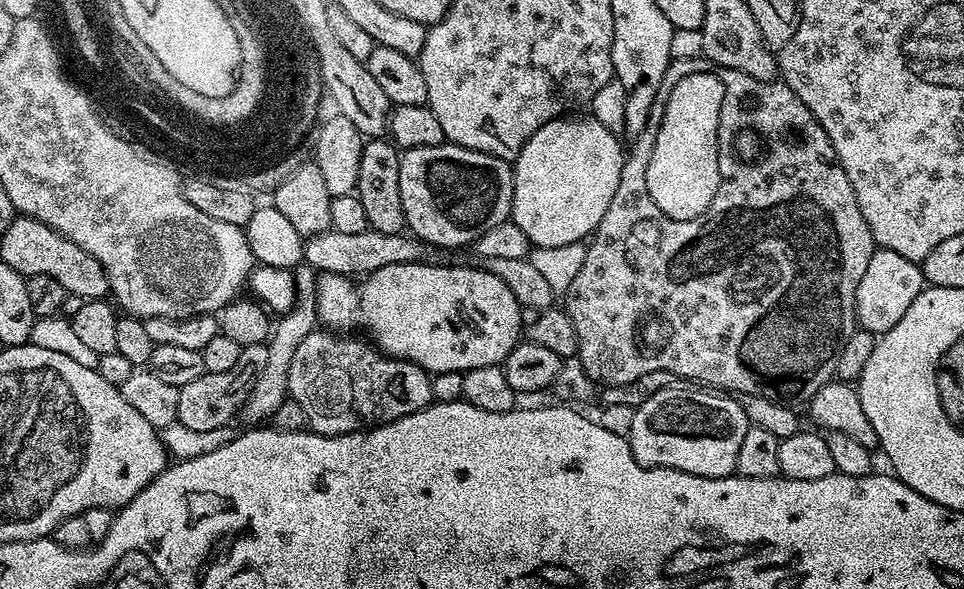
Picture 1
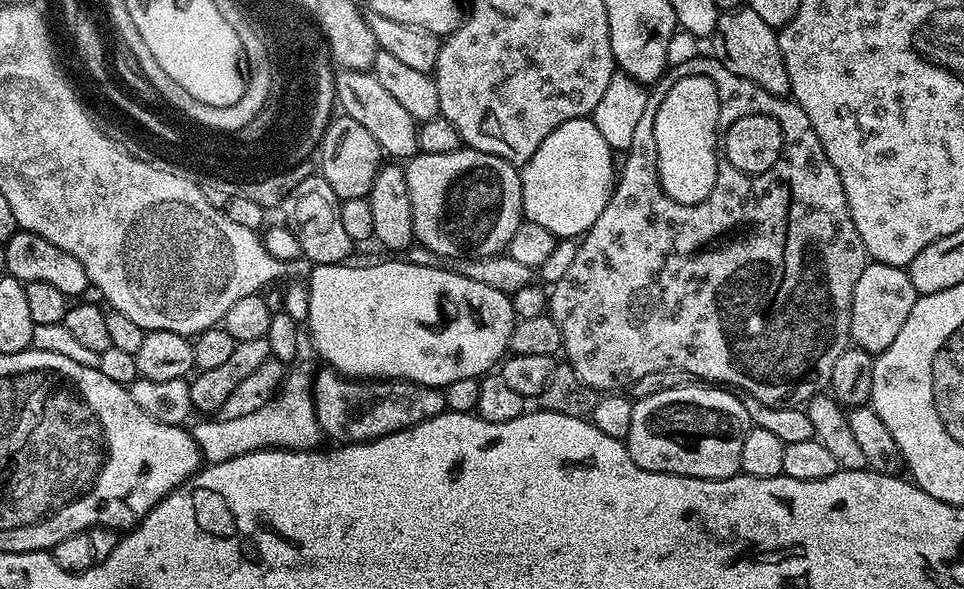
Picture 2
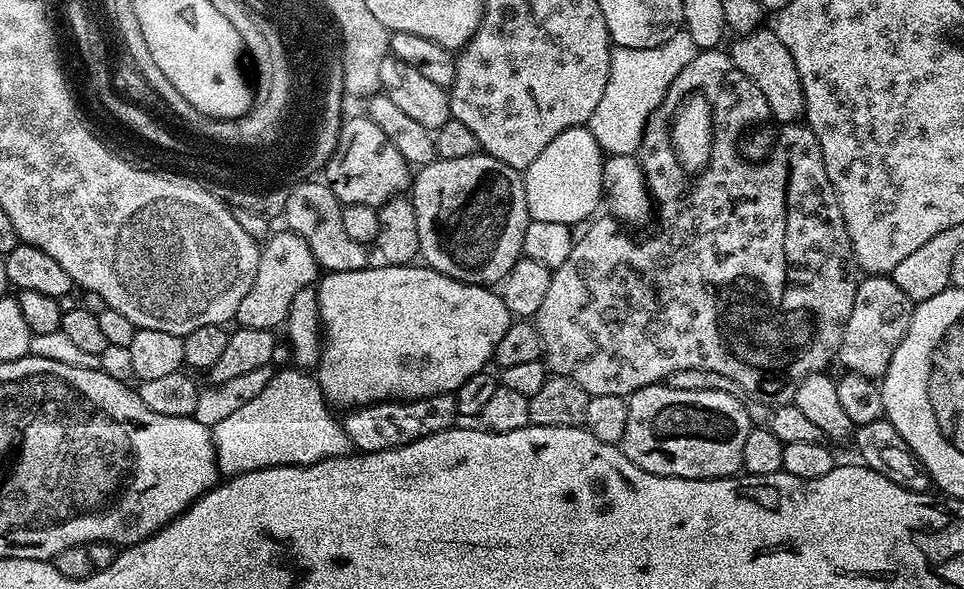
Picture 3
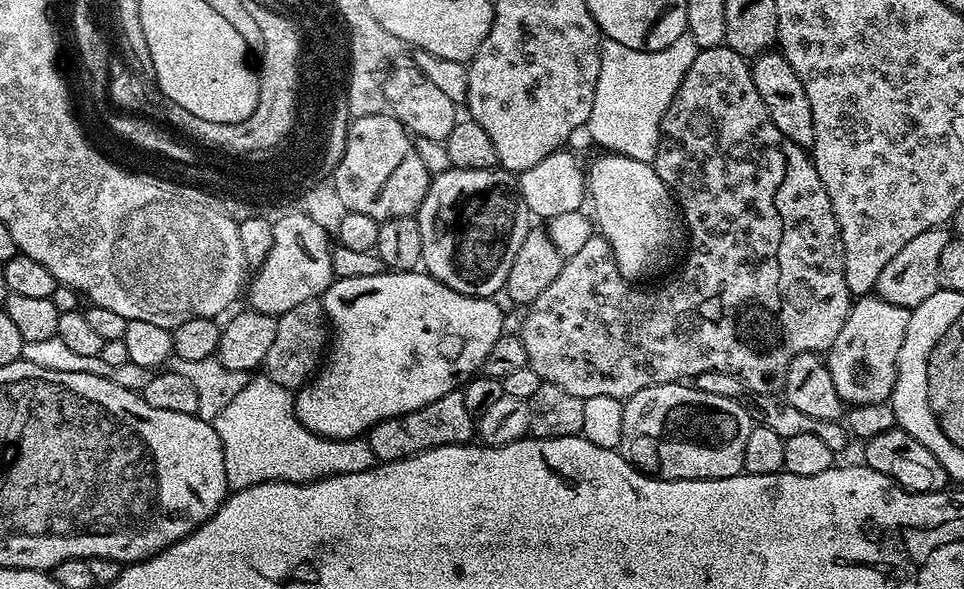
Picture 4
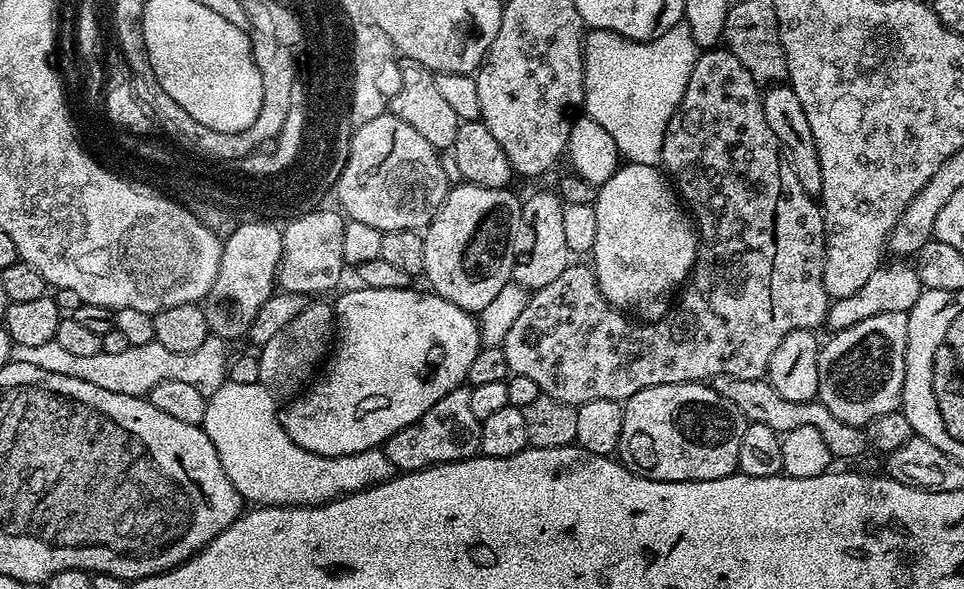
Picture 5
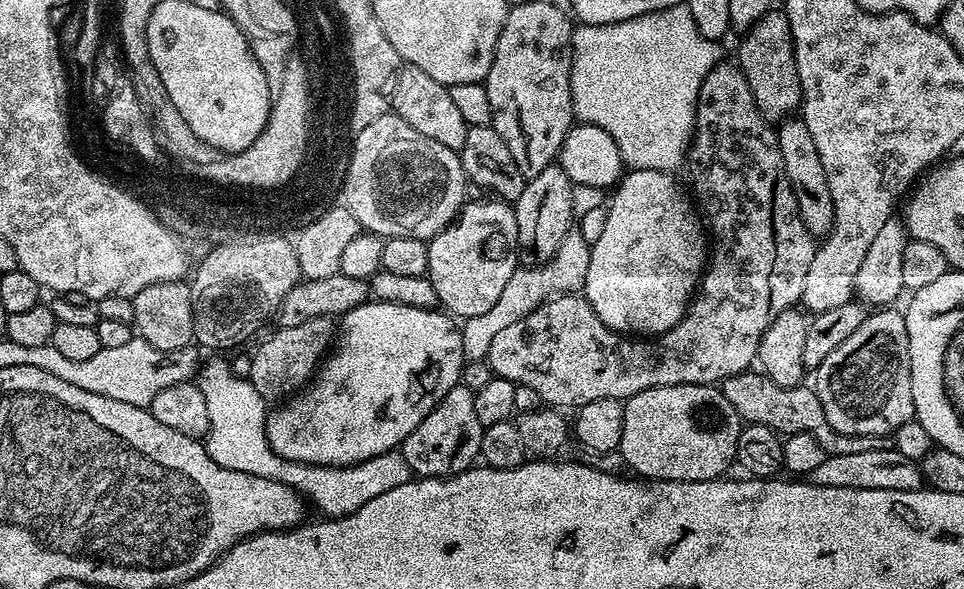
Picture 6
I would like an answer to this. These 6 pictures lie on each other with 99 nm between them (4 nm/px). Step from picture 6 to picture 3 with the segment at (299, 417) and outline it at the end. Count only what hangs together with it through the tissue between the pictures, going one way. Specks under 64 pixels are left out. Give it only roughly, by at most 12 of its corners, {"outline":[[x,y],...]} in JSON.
{"outline":[[427,266],[330,272],[329,405],[455,394],[514,320]]}

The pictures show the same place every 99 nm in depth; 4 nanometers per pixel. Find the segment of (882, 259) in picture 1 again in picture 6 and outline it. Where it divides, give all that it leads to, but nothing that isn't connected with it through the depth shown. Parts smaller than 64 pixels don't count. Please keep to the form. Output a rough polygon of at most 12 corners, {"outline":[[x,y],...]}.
{"outline":[[904,312],[865,321],[814,369],[844,437],[913,419]]}

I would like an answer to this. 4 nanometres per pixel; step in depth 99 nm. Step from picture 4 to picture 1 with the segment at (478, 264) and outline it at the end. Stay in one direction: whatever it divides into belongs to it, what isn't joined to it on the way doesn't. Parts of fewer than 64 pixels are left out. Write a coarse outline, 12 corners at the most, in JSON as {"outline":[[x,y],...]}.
{"outline":[[447,142],[403,149],[407,231],[475,245],[511,217],[512,169]]}

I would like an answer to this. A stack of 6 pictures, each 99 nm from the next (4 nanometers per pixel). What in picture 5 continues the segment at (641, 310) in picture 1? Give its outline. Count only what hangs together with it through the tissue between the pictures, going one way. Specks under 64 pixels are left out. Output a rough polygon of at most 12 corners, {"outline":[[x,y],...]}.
{"outline":[[732,52],[660,158],[698,221],[661,320],[587,263],[533,291],[511,375],[573,406],[759,380],[825,323],[824,214]]}

